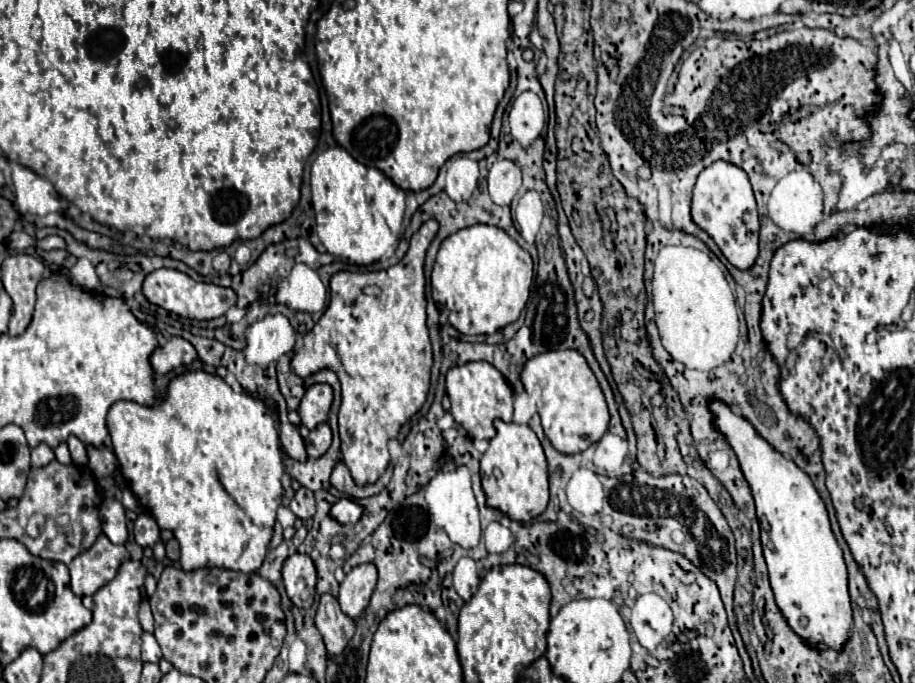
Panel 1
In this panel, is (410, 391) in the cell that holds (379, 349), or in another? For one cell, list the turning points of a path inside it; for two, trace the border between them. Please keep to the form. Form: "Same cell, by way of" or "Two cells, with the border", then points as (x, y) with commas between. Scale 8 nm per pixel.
Same cell, by way of (391, 372)

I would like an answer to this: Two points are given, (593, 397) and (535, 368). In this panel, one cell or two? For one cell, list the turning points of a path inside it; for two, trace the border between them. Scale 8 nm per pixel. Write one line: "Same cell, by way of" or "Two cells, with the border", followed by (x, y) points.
Same cell, by way of (564, 388)

